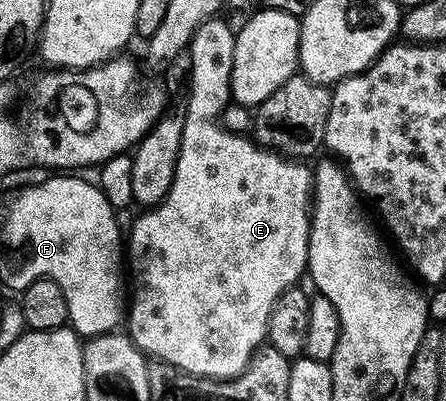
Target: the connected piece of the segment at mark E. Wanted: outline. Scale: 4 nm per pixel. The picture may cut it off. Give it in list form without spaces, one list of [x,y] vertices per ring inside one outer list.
[[[213,16],[199,26],[199,28],[192,34],[192,41],[188,44],[186,51],[186,59],[192,67],[188,70],[188,107],[182,110],[184,115],[184,131],[182,132],[182,144],[180,145],[180,151],[178,152],[178,160],[176,161],[176,167],[174,168],[174,180],[170,184],[170,192],[166,192],[166,196],[160,203],[154,208],[148,208],[143,211],[144,214],[135,219],[132,223],[132,229],[127,231],[126,234],[126,266],[132,269],[132,290],[130,286],[130,305],[126,310],[126,333],[129,338],[132,339],[139,350],[144,351],[145,355],[149,359],[164,362],[168,366],[175,366],[177,370],[184,370],[187,374],[197,374],[199,378],[219,378],[221,380],[229,380],[231,378],[237,378],[245,368],[248,367],[248,361],[251,360],[252,355],[260,349],[261,346],[265,345],[268,336],[268,320],[272,315],[272,309],[276,306],[276,301],[289,290],[292,286],[297,285],[301,280],[300,277],[305,277],[308,268],[308,233],[312,227],[312,219],[310,217],[310,211],[312,209],[312,170],[309,169],[303,161],[293,160],[285,155],[277,154],[275,150],[266,150],[263,146],[257,144],[251,137],[242,134],[231,134],[229,130],[225,130],[220,125],[219,119],[220,111],[228,105],[232,96],[232,69],[234,68],[234,44],[236,43],[236,35],[233,27],[228,27],[226,23],[220,19],[220,16]]]

